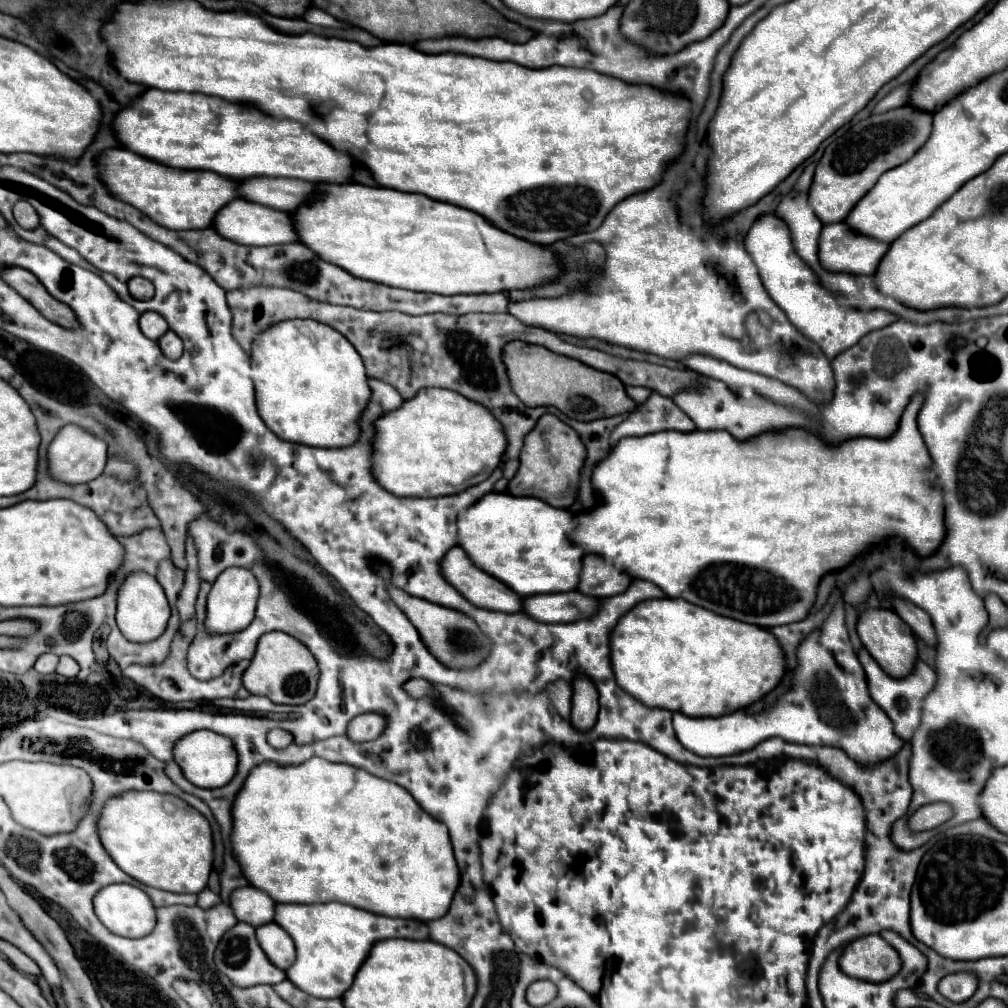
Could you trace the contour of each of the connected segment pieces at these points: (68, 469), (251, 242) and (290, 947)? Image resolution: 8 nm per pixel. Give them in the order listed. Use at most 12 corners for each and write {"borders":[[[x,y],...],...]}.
{"borders":[[[68,424],[48,446],[48,472],[86,484],[108,460],[106,442]],[[246,200],[220,208],[212,228],[244,246],[296,242],[288,212]],[[274,922],[256,928],[256,940],[276,968],[286,970],[296,948]]]}

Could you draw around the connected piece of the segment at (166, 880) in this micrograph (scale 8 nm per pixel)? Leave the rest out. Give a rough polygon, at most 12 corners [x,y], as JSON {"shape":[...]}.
{"shape":[[172,794],[104,802],[98,836],[138,882],[198,894],[206,818]]}

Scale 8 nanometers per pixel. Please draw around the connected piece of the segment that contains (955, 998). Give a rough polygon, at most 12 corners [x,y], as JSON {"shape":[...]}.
{"shape":[[948,974],[938,992],[954,1004],[968,1000],[976,990],[976,976]]}

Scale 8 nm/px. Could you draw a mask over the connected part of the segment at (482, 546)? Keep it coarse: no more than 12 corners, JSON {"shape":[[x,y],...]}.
{"shape":[[488,492],[456,544],[520,596],[576,590],[574,516]]}

